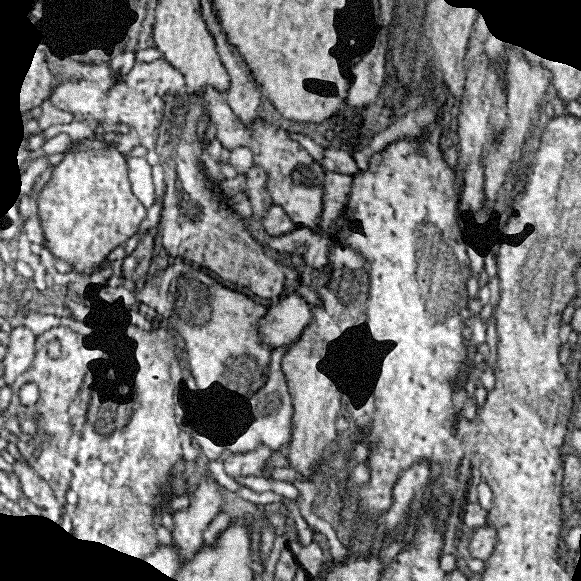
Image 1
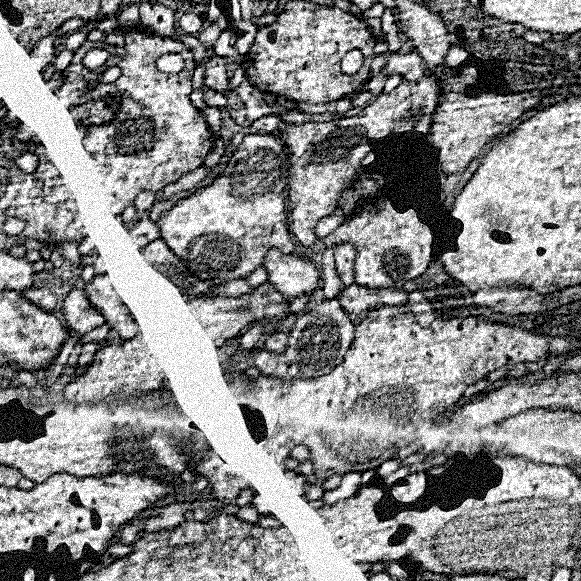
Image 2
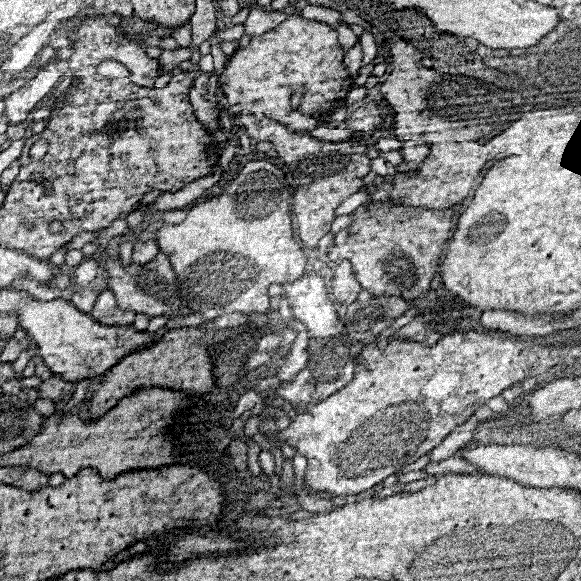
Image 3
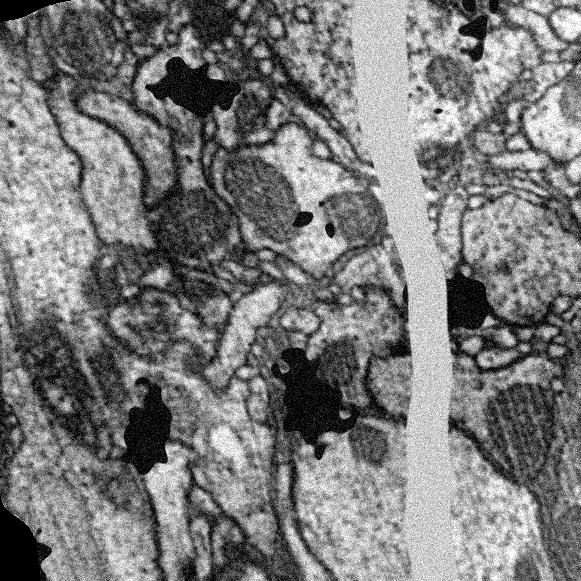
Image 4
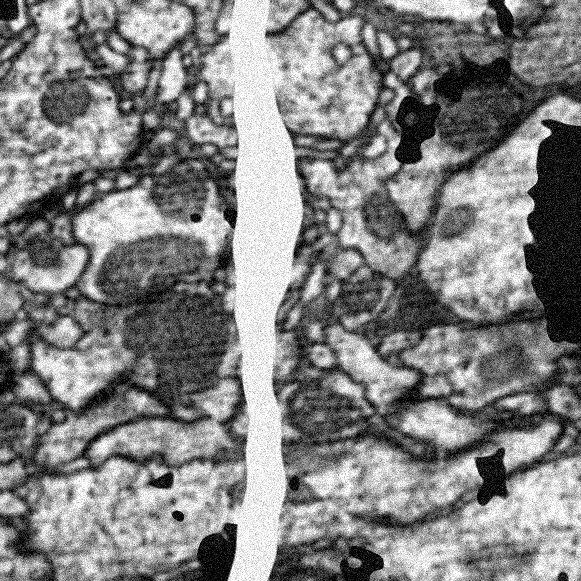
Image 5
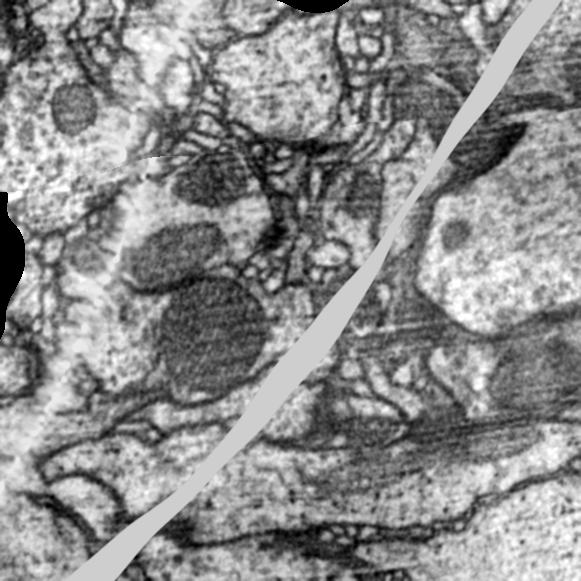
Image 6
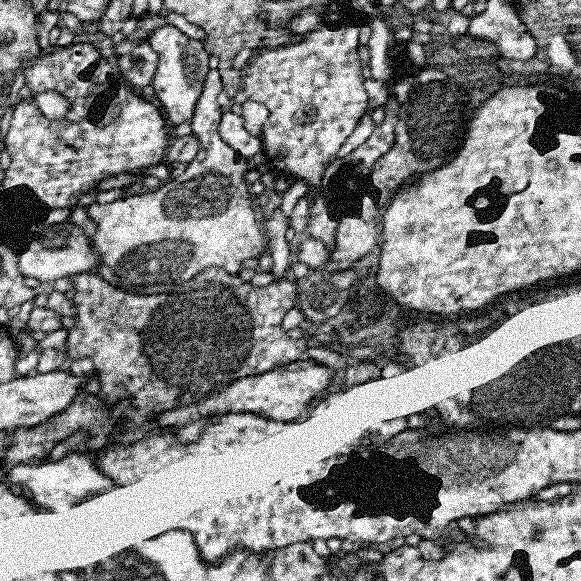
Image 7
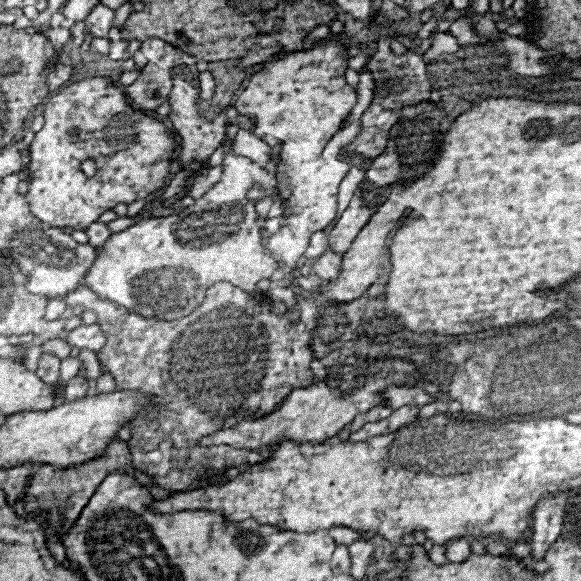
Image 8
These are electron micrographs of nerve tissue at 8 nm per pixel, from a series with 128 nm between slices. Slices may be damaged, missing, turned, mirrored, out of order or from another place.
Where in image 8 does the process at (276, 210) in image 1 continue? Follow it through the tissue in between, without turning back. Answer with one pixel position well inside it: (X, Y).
(328, 268)

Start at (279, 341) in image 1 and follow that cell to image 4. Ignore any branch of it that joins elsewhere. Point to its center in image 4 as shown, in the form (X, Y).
(255, 308)

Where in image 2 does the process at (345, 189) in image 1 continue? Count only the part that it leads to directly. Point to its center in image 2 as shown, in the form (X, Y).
(355, 300)

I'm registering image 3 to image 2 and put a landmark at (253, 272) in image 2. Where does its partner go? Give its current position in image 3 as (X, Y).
(258, 291)

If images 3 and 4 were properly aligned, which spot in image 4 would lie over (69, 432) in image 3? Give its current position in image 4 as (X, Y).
(88, 89)

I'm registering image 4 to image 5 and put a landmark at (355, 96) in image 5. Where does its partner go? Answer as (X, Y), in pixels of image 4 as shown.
(505, 304)

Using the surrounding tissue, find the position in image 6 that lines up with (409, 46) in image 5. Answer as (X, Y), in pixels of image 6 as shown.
(374, 38)

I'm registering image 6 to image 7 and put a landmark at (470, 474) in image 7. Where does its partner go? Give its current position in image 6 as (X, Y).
(493, 459)

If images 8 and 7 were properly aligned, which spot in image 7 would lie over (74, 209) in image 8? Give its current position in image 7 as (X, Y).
(55, 188)

